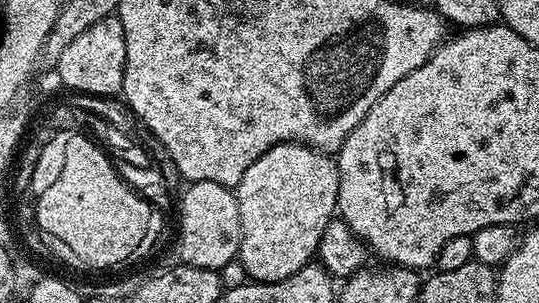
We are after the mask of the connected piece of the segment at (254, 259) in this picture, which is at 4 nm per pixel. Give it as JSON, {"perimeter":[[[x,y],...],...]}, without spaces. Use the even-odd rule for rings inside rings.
{"perimeter":[[[287,141],[285,145],[270,147],[270,151],[266,151],[258,160],[250,163],[250,167],[246,167],[246,171],[242,175],[240,182],[234,186],[234,192],[236,202],[238,203],[238,215],[240,216],[240,252],[238,260],[244,264],[244,269],[248,272],[249,278],[253,282],[267,283],[269,281],[281,281],[290,275],[294,275],[294,271],[298,271],[316,257],[316,248],[322,239],[322,231],[326,231],[326,223],[330,223],[333,217],[337,216],[338,167],[335,160],[329,154],[321,153],[320,150],[312,149],[308,145],[298,145],[294,141]]]}

